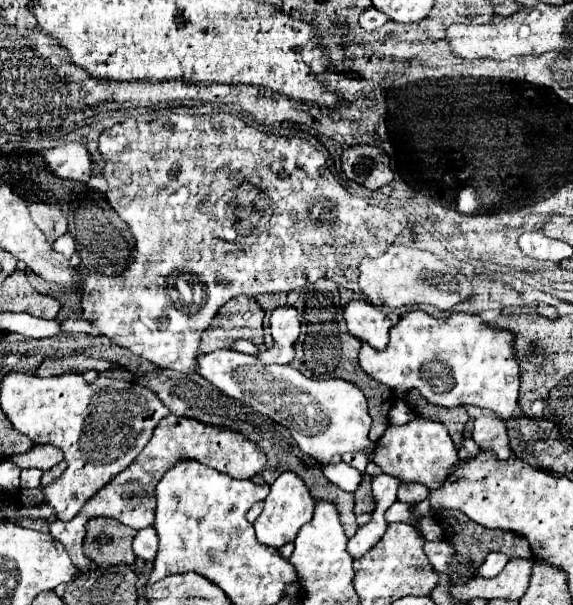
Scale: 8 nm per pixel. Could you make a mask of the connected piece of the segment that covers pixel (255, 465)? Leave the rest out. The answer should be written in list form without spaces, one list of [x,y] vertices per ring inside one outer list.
[[[166,416],[160,420],[160,424],[154,430],[152,440],[148,446],[140,452],[140,456],[124,470],[120,472],[108,486],[104,486],[94,498],[90,498],[84,506],[84,510],[70,522],[60,522],[52,508],[38,504],[22,508],[24,514],[34,518],[48,518],[50,520],[50,534],[64,544],[65,550],[70,554],[72,562],[84,572],[88,566],[88,558],[84,556],[83,541],[86,534],[86,522],[96,516],[114,516],[116,520],[138,520],[140,526],[152,526],[154,522],[154,508],[156,508],[156,484],[162,480],[166,470],[176,466],[176,462],[182,460],[198,460],[210,468],[216,468],[218,472],[230,474],[230,472],[250,472],[250,474],[230,474],[232,478],[252,478],[260,474],[266,466],[267,458],[264,452],[250,440],[246,440],[238,432],[230,432],[226,428],[216,428],[202,424],[194,418],[180,418],[180,416]]]

